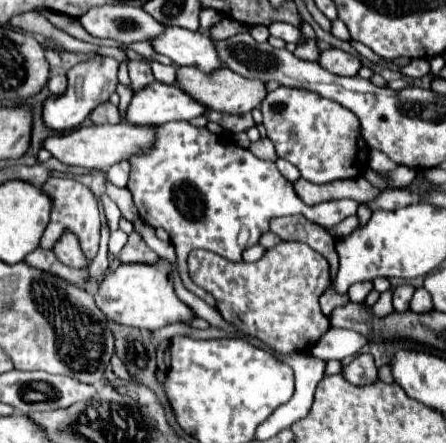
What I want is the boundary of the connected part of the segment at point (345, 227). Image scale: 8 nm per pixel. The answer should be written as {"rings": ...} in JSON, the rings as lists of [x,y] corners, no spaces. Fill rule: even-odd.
{"rings":[[[349,216],[349,218],[345,218],[337,228],[325,228],[333,238],[337,238],[337,236],[347,236],[349,232],[353,232],[355,228],[357,228],[357,216]]]}

